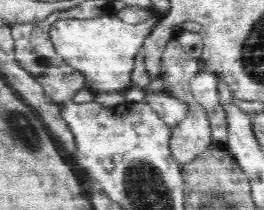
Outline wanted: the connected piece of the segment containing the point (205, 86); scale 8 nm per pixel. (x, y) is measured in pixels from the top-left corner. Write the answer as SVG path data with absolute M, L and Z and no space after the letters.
M203 69L191 79L190 87L193 96L200 102L210 120L213 143L228 149L228 122L219 100L217 81L216 74Z

